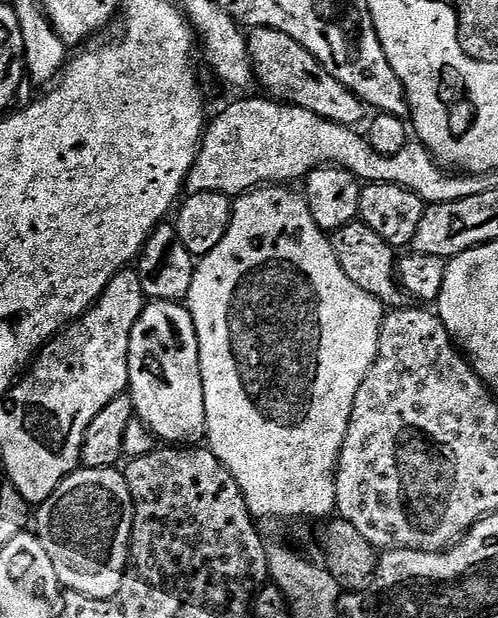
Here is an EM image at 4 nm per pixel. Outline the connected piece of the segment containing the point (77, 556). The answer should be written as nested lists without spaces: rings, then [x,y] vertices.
[[[77,468],[34,512],[34,531],[50,554],[61,585],[99,600],[119,597],[130,563],[133,526],[134,502],[128,480],[116,468]]]

